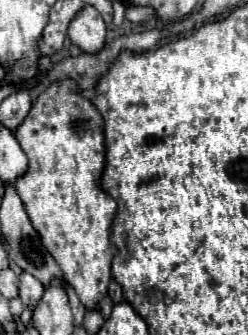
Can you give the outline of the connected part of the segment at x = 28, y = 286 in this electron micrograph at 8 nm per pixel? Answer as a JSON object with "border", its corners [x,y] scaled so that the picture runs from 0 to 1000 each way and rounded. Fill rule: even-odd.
{"border":[[[89,812],[73,830],[81,830],[81,896],[89,896],[105,913],[137,919],[145,901],[161,896],[161,878],[177,878],[177,854],[161,848],[153,830],[137,830],[137,824],[113,818],[113,812]]]}

